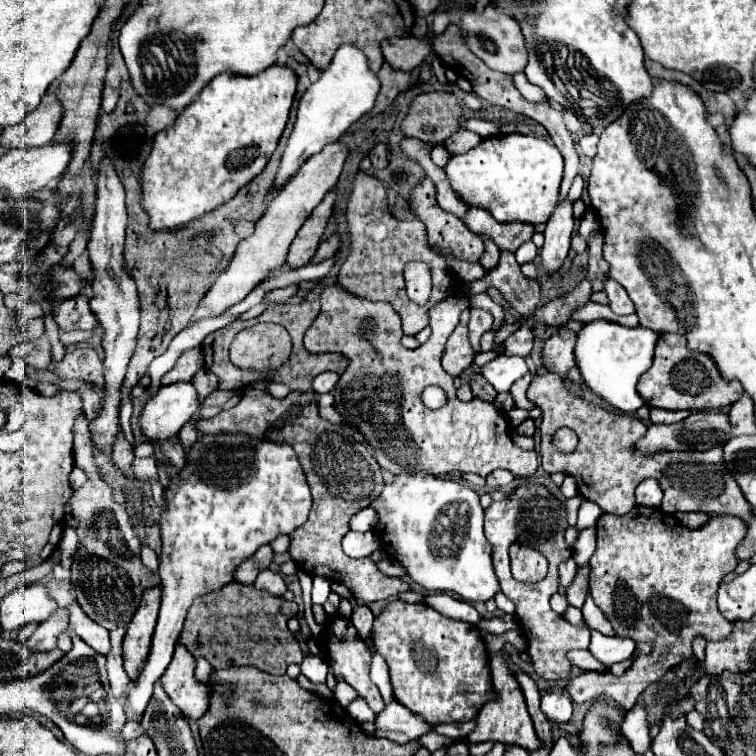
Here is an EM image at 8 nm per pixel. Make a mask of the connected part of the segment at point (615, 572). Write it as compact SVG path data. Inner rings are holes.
M634 506L624 516L602 514L596 522L596 532L598 532L598 546L590 558L590 568L592 568L590 592L594 602L604 610L606 618L612 622L616 636L628 636L628 638L634 638L636 642L654 640L654 646L660 646L660 648L652 648L649 654L638 656L632 668L624 672L620 678L612 676L610 672L606 676L600 676L594 672L582 672L570 678L566 688L570 698L578 704L586 700L594 700L598 696L608 696L628 711L634 706L638 696L646 690L648 684L660 682L662 676L672 666L676 666L682 658L688 658L692 654L692 638L696 634L702 634L706 640L722 640L730 634L732 624L726 622L726 618L722 618L722 614L718 612L714 594L720 586L722 576L730 574L736 568L734 550L746 534L746 524L734 516L716 516L700 528L686 528L686 526L680 526L680 522L672 514L660 512L660 508ZM638 604L650 606L650 614L638 614Z

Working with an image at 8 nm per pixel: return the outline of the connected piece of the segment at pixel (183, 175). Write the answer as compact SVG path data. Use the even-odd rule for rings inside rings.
M272 66L256 76L240 76L222 73L216 76L200 96L178 114L176 122L158 132L152 142L150 156L142 164L142 208L150 216L150 230L174 230L192 220L198 220L206 212L226 204L236 192L246 186L254 176L258 176L282 136L288 112L296 94L296 74L286 66Z

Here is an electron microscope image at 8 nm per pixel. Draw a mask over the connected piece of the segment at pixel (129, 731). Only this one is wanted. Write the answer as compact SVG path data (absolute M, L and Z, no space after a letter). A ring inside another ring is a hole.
M127 721L122 729L122 736L125 741L136 739L143 733L145 733L145 731L141 725L134 721Z

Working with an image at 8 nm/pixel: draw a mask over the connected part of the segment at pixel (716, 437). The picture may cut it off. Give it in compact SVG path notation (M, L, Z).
M720 410L692 412L688 418L676 424L652 424L642 440L634 444L634 452L638 454L656 454L662 450L710 450L716 444L726 444L730 440L730 424L728 414Z

